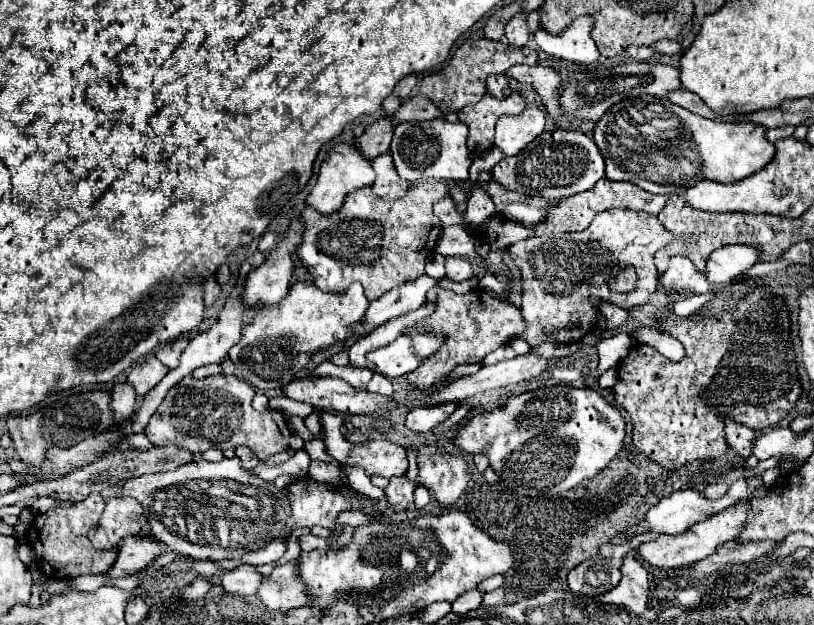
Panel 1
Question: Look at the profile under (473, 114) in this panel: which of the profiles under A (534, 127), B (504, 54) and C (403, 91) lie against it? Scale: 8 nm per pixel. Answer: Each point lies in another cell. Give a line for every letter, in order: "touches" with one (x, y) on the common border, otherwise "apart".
A: touches (503, 115)
B: touches (471, 103)
C: apart

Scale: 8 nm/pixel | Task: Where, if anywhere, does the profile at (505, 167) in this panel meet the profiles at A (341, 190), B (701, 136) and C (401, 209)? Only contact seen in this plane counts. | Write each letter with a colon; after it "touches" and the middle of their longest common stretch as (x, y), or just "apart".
A: apart
B: touches (600, 153)
C: apart

